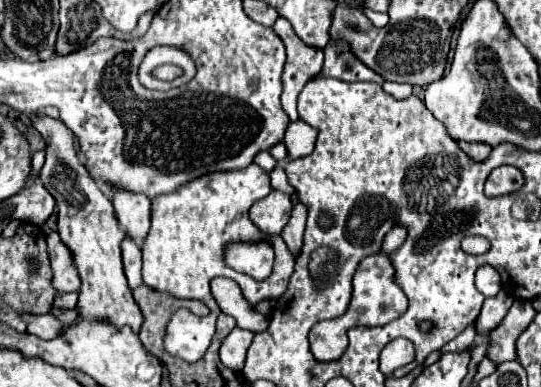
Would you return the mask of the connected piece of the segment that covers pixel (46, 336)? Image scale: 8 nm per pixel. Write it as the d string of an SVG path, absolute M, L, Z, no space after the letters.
M27 314L25 322L27 322L27 330L43 340L53 340L63 334L63 324L53 314L43 314L43 316Z

